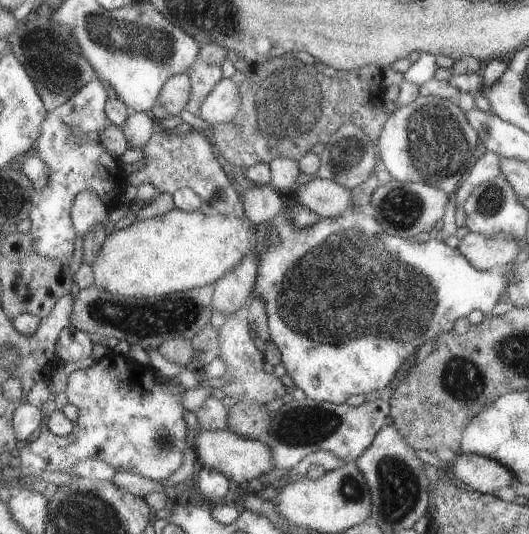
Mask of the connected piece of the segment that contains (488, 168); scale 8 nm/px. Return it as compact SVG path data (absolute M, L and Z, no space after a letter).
M485 151L479 159L473 164L467 178L459 183L459 188L455 190L453 195L453 202L455 206L461 206L467 195L481 182L487 182L495 178L499 174L499 158L498 154L491 151Z

